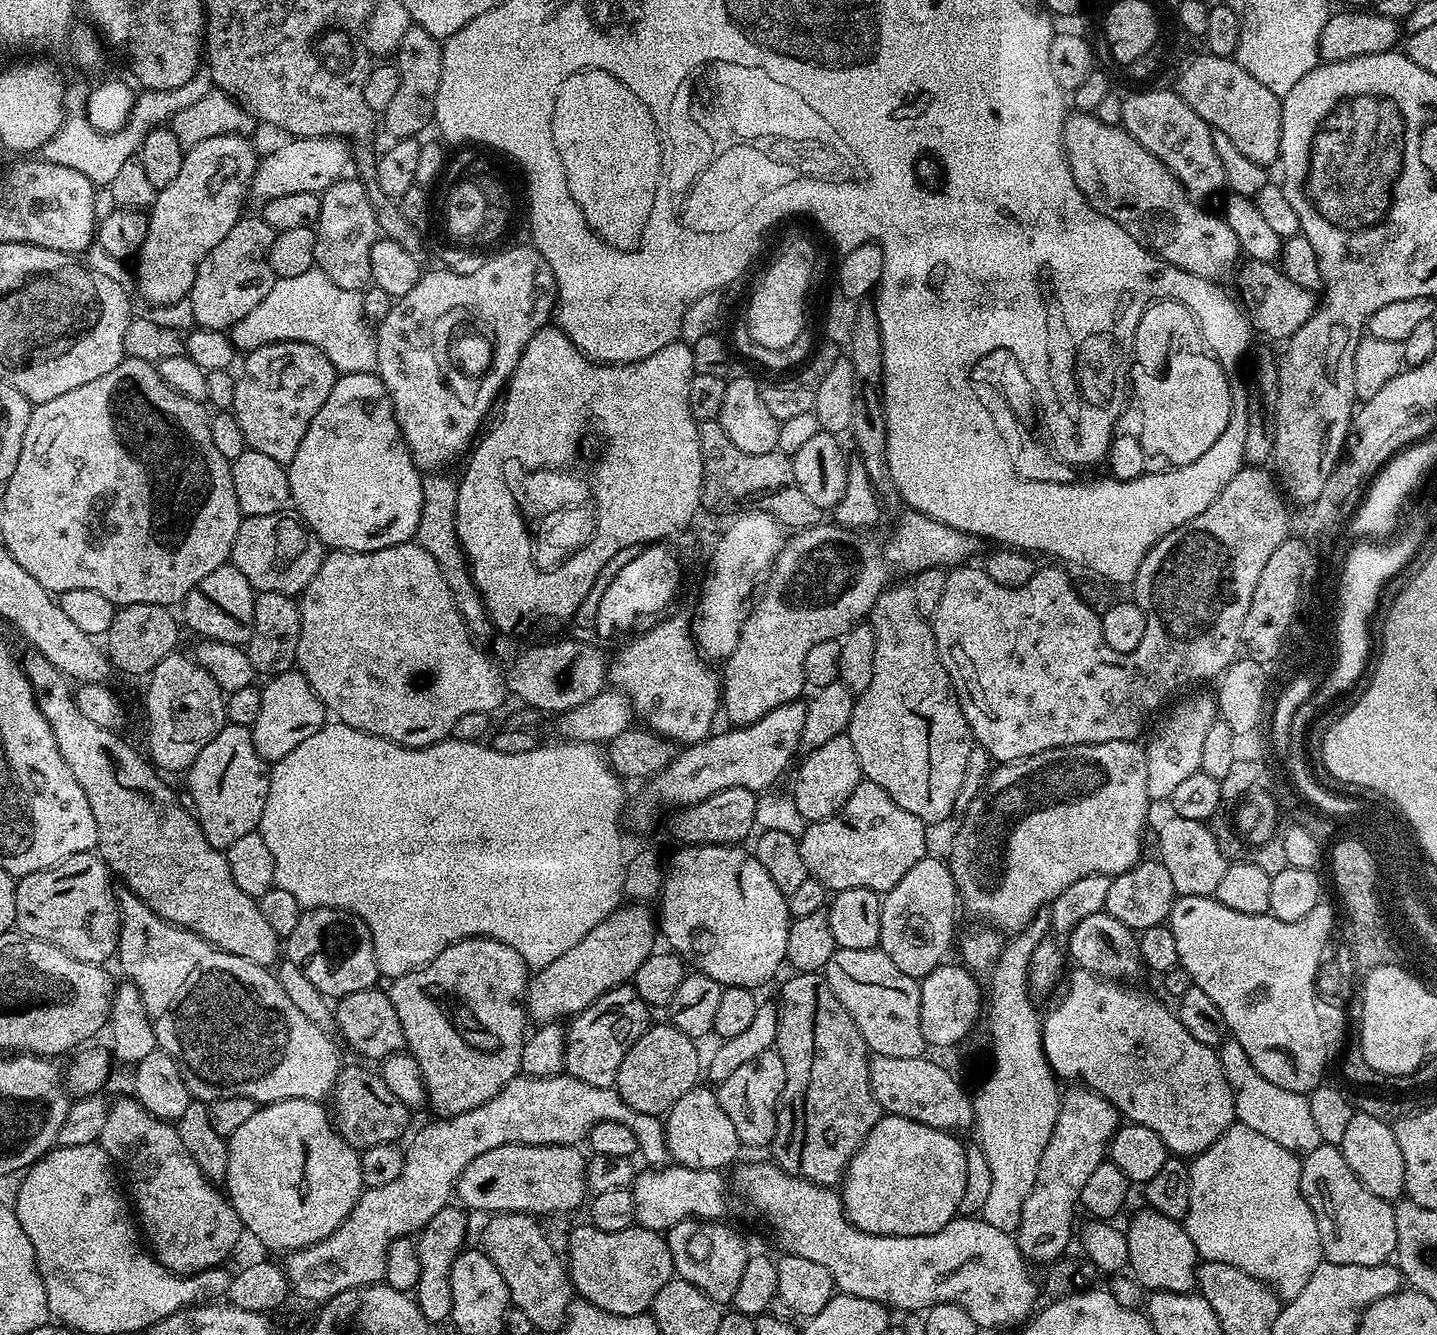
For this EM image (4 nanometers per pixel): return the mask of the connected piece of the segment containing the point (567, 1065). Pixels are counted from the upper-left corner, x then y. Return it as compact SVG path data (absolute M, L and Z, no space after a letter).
M631 983L620 984L602 994L589 1008L576 1013L567 1025L564 1037L564 1072L578 1078L582 1082L590 1082L590 1086L610 1088L618 1078L618 1066L622 1066L622 1058L642 1038L642 1034L650 1026L650 1009L642 1002L640 995Z

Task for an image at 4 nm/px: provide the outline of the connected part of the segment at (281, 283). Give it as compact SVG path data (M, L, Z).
M313 266L306 274L298 274L298 278L277 279L270 294L231 328L230 335L244 354L267 344L297 340L318 346L337 373L376 372L376 333L368 325L361 293L334 286L324 272Z

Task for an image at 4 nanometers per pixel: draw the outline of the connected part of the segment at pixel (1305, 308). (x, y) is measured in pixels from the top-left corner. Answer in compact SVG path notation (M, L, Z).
M1245 259L1235 273L1235 280L1240 287L1238 300L1247 315L1249 325L1272 340L1286 342L1316 312L1317 293L1306 290L1306 286L1298 286L1298 282L1290 282L1290 278L1286 278L1284 271L1275 263Z

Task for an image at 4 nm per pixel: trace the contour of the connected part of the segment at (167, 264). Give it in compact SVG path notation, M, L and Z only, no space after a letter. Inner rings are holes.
M244 134L215 136L206 142L191 145L184 153L182 170L174 177L170 186L159 189L155 200L147 213L148 229L146 242L142 242L140 251L134 260L134 284L140 287L140 296L149 300L149 305L176 304L191 293L198 266L205 256L230 234L230 230L242 219L244 195L249 195L252 186L252 175L256 173L258 152L252 149L249 137Z

